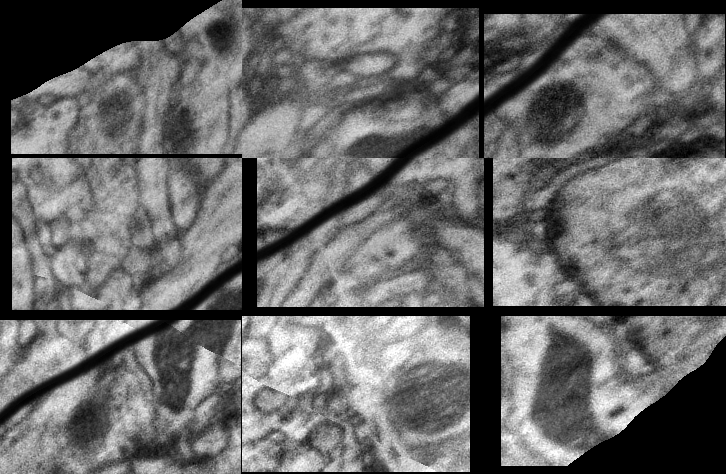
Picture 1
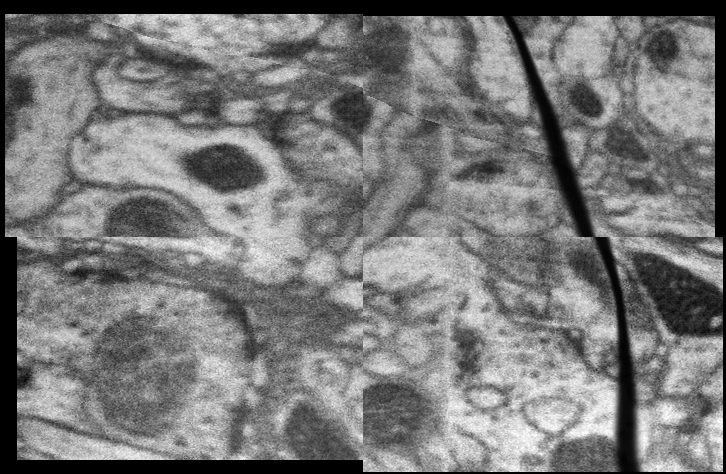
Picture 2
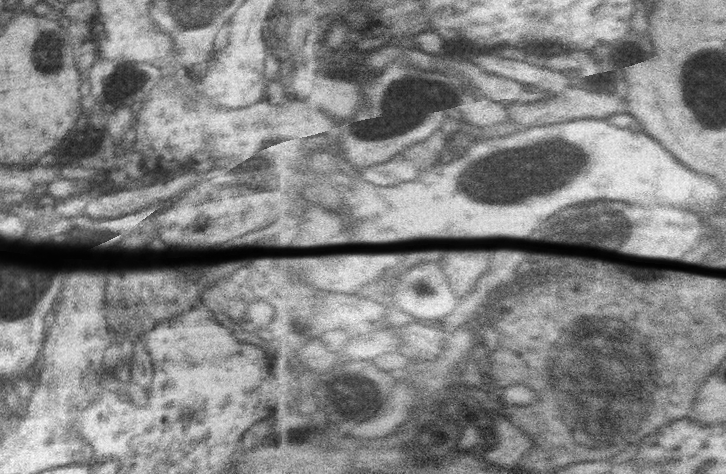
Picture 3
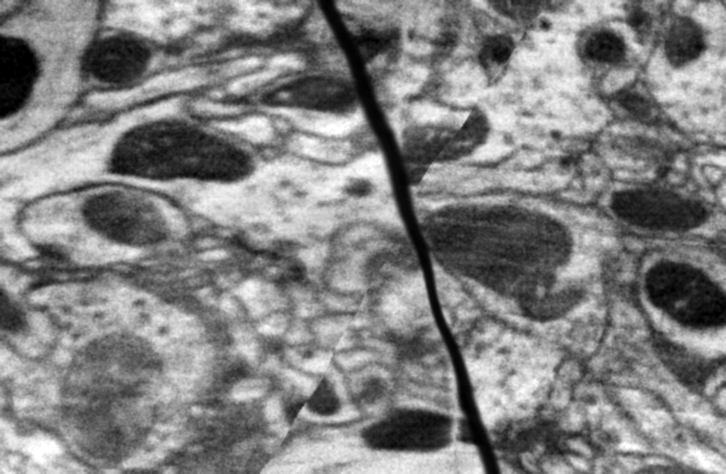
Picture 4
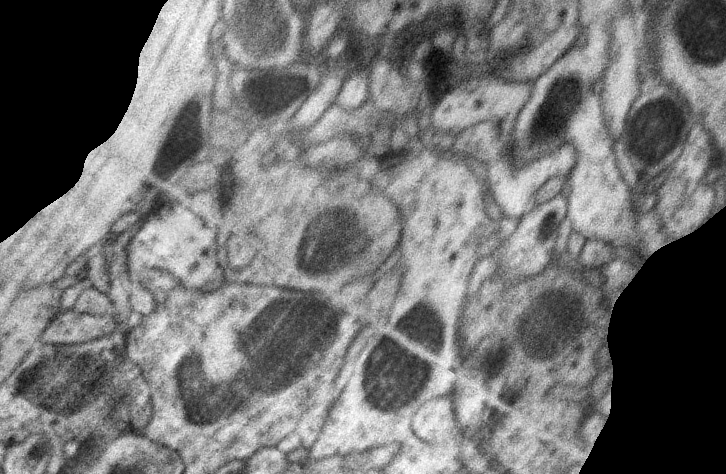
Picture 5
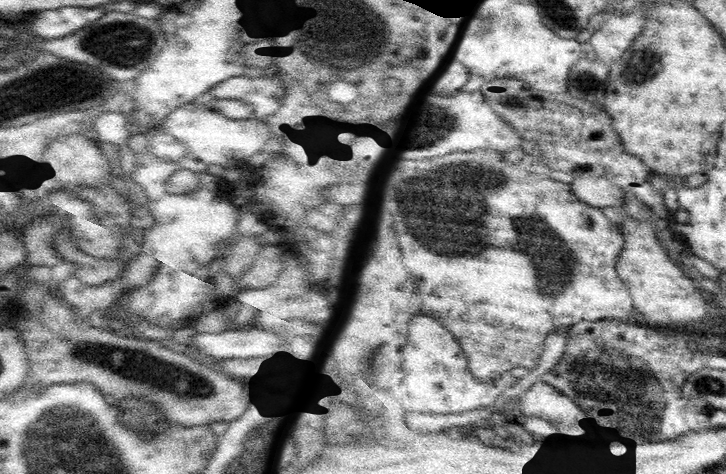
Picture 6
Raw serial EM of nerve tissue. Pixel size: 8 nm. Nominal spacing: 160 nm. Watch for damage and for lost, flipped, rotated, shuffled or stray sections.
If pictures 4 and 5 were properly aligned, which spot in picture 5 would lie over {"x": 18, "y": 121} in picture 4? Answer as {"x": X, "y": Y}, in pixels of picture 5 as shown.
{"x": 656, "y": 14}

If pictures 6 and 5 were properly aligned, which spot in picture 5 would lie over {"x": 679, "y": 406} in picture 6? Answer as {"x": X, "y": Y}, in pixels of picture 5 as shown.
{"x": 33, "y": 420}

